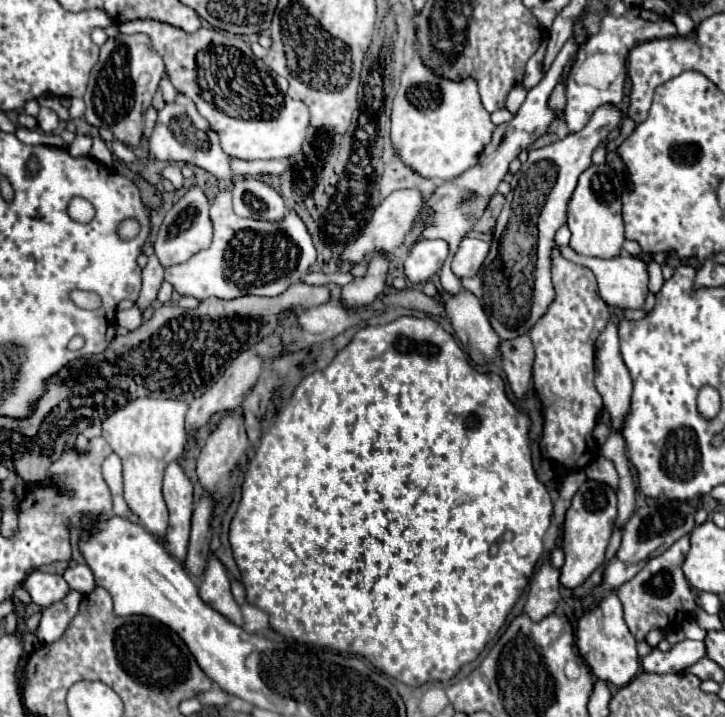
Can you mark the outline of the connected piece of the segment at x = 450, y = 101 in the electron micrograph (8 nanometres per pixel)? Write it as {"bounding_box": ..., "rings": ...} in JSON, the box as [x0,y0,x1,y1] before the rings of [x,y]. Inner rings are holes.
{"bounding_box":[390,37,494,181],"rings":[[[414,37],[412,41],[412,61],[404,65],[400,73],[400,87],[396,91],[394,103],[392,103],[392,125],[390,125],[390,139],[396,149],[398,159],[416,171],[424,179],[440,179],[448,181],[464,173],[466,169],[474,167],[478,163],[478,155],[484,149],[484,145],[490,141],[494,123],[490,121],[490,113],[482,107],[478,85],[472,77],[466,77],[462,81],[446,79],[438,73],[434,73],[430,67],[424,67],[424,61],[420,59],[420,43]]]}

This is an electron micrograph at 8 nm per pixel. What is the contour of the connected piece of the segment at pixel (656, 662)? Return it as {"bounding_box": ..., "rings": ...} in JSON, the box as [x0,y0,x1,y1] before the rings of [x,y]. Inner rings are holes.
{"bounding_box":[642,649,660,673],"rings":[[[652,649],[652,653],[642,659],[642,667],[648,673],[660,673],[660,649]]]}

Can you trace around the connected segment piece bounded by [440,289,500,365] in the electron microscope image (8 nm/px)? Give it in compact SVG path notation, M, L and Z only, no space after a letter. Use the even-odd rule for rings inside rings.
M442 289L440 297L444 301L446 317L450 319L456 337L460 339L468 355L480 365L492 361L496 357L500 337L496 335L496 331L492 331L476 295L472 295L472 291L468 289L462 289L460 293L448 293Z

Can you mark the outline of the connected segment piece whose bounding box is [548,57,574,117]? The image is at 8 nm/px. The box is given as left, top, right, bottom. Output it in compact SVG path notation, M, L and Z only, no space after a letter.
M574 57L568 61L568 65L564 67L564 73L562 73L562 79L560 83L554 87L550 99L548 99L548 107L556 113L556 117L562 117L564 115L564 107L566 107L566 77L570 73L570 67L574 63Z

